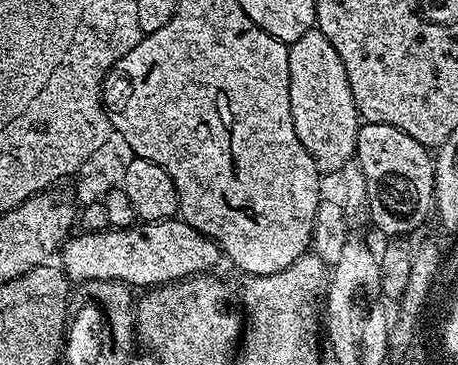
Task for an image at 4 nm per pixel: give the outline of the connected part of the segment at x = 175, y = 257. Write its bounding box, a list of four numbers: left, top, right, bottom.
[59,217,223,288]

